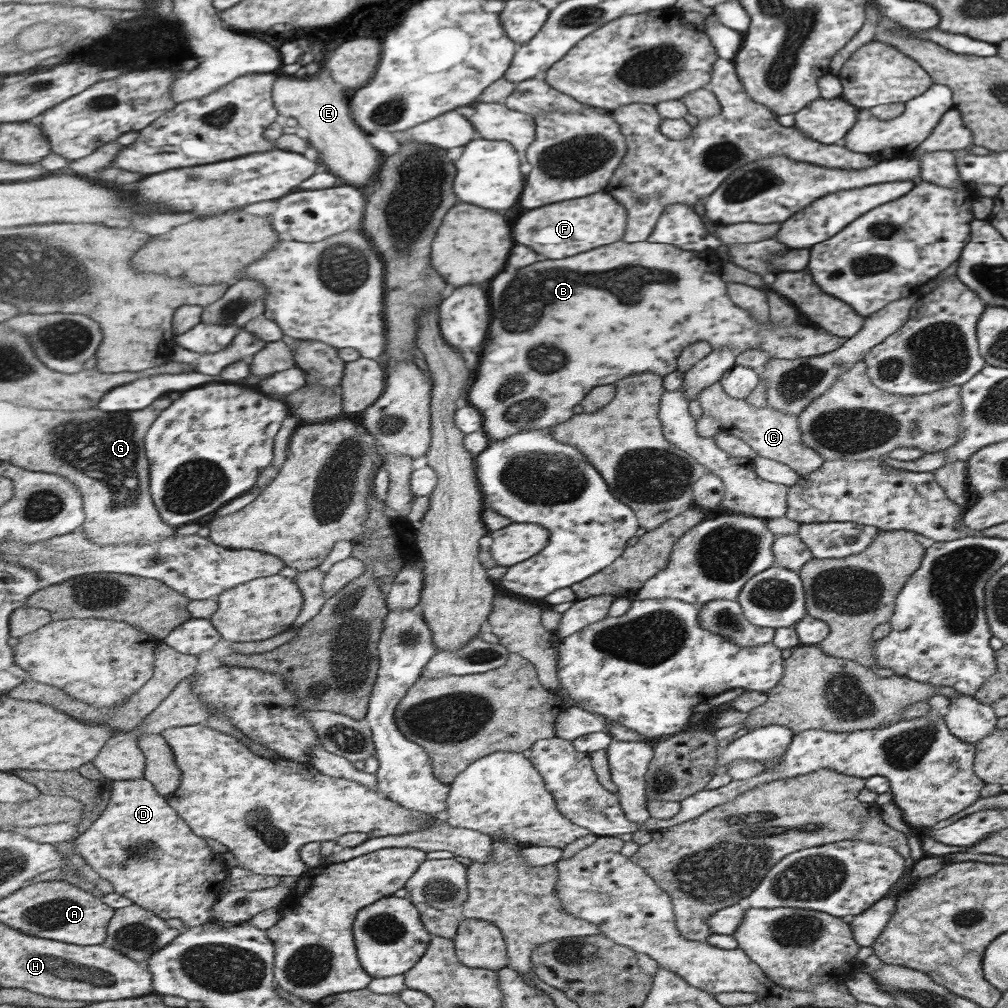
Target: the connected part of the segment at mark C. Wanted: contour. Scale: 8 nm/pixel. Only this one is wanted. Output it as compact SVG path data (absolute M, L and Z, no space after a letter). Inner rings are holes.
M718 382L701 390L697 394L696 402L699 404L702 414L712 416L720 422L721 437L731 436L741 439L742 444L750 446L757 456L781 462L791 468L797 476L811 474L824 464L821 454L804 445L798 431L800 429L798 417L795 415L769 407L755 408L755 406L749 406L745 399L729 398L729 395L725 395L724 391L720 389Z

